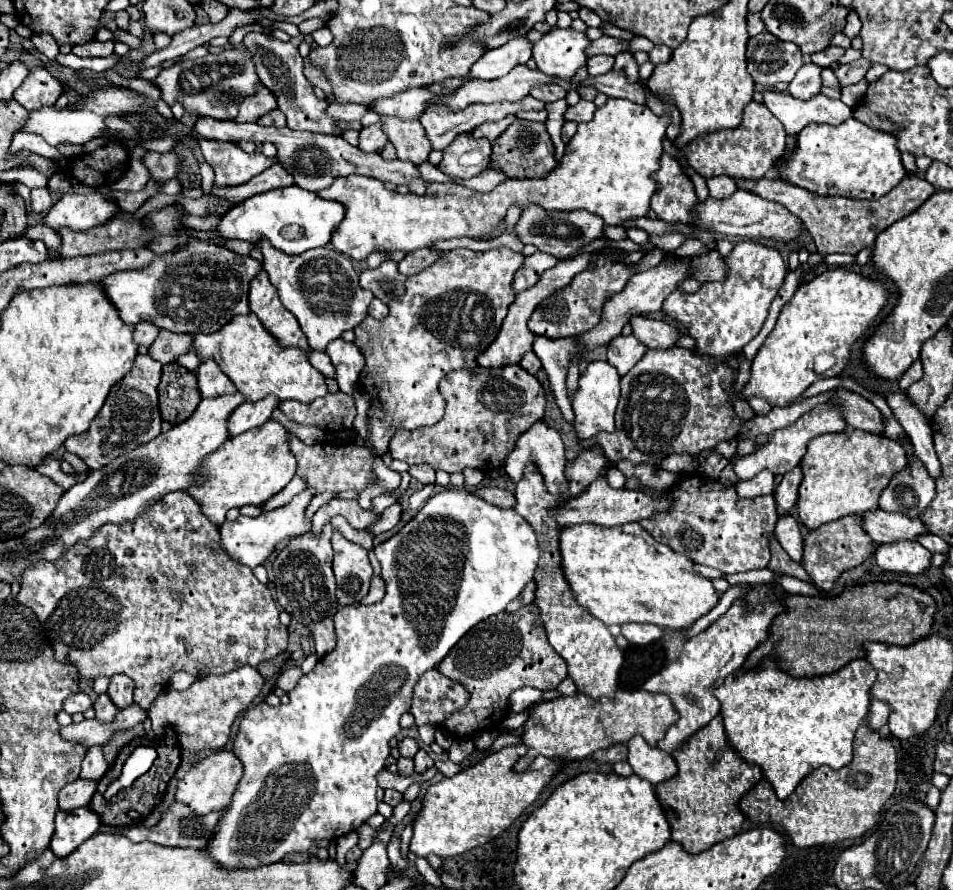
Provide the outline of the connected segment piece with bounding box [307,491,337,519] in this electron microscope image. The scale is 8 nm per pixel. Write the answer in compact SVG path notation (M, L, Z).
M325 491L325 493L319 493L313 501L311 501L311 505L309 505L309 509L307 509L307 517L311 519L313 517L313 513L323 505L323 503L327 503L329 499L333 499L333 497L337 497L337 493L333 493L333 491Z

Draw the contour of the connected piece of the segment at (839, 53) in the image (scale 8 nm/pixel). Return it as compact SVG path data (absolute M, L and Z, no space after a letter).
M831 45L831 47L827 47L827 49L823 49L823 51L815 53L815 55L811 55L811 63L821 65L821 67L831 67L831 63L839 61L843 57L843 53L845 53L845 49Z

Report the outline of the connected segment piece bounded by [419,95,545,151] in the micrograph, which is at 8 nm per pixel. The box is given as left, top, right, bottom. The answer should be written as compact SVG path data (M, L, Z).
M527 95L527 97L523 97L521 101L515 101L515 103L501 101L501 103L489 103L489 105L483 105L483 103L467 105L465 109L461 109L461 111L457 111L457 113L453 113L447 105L429 105L427 113L423 113L423 117L421 117L419 121L421 121L421 125L423 125L423 129L425 129L425 135L427 135L427 139L431 141L433 149L441 149L441 151L443 151L445 147L451 145L451 141L453 141L457 135L469 133L469 131L473 131L475 127L479 127L481 123L485 123L485 121L499 121L499 119L503 119L503 117L507 117L507 115L515 115L517 111L527 111L527 109L537 109L537 111L539 111L539 109L545 109L545 103L533 99L531 95Z

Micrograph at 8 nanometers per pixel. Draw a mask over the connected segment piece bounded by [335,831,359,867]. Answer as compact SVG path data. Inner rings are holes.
M352 831L337 839L335 860L341 867L346 863L346 853L358 844L358 840L359 838L356 831Z

